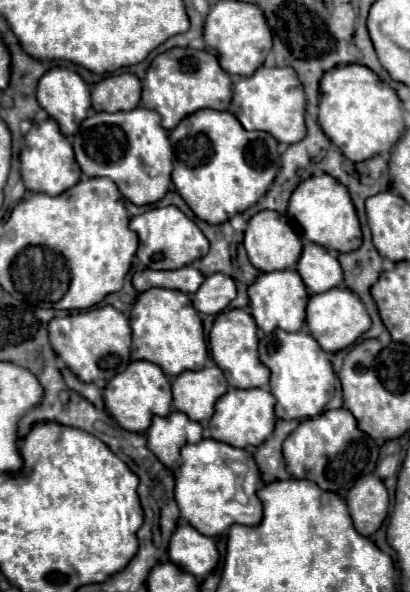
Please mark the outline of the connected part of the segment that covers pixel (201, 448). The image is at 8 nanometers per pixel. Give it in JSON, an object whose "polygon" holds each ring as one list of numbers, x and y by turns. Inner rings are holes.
{"polygon":[[205,438,197,444,185,444,185,448,181,448,181,460,183,464,179,466,175,478,175,500,181,516,193,528,197,528,205,536,219,536,231,524,255,526,261,522,261,502,255,496,261,478,259,478,259,468,247,450,229,448,229,444,221,444,213,438],[229,462,243,462,249,468,243,480,243,490,249,498,247,504,239,504,233,498,221,494,221,472,229,472]]}

